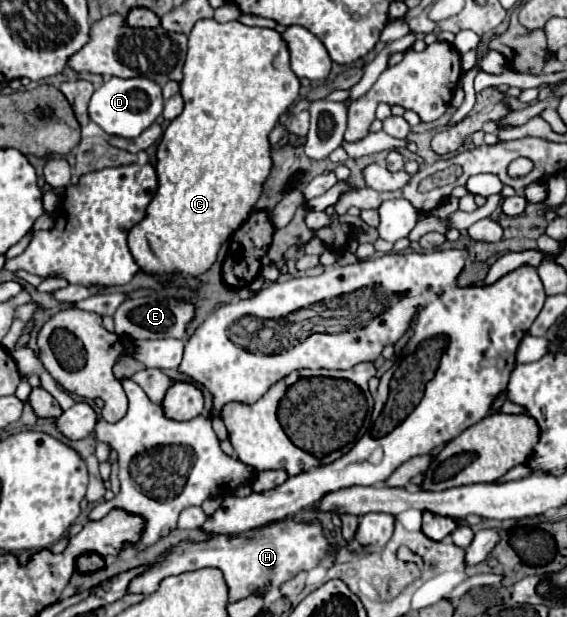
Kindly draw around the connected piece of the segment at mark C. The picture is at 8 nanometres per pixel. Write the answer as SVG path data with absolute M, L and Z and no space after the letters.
M199 20L191 34L189 34L189 50L187 50L187 58L185 58L185 66L183 66L183 80L181 80L181 96L185 102L183 112L167 126L167 130L163 132L163 138L157 146L157 192L147 208L147 216L135 224L129 230L129 250L133 254L133 260L137 262L137 266L141 268L141 272L145 274L159 274L159 276L201 276L203 272L207 272L213 262L217 260L217 252L221 248L221 244L249 218L249 214L253 212L255 202L259 200L261 192L263 192L263 184L267 180L267 176L271 174L273 168L273 160L271 160L271 144L269 144L269 132L277 126L279 118L287 112L287 108L297 100L299 96L299 78L293 74L291 66L289 66L289 50L287 44L283 42L281 34L271 30L271 28L251 28L245 26L237 20L233 22L215 22L215 20Z

